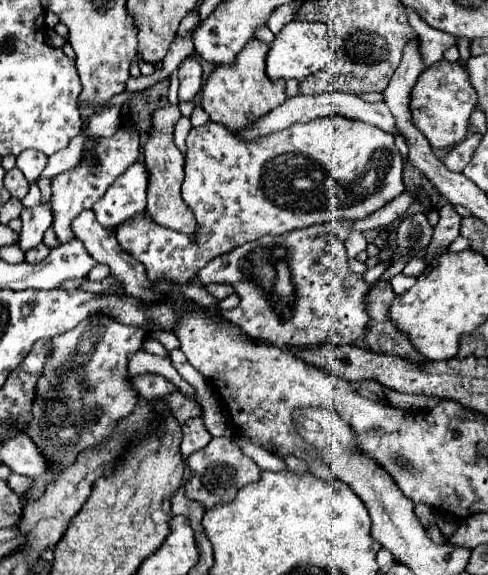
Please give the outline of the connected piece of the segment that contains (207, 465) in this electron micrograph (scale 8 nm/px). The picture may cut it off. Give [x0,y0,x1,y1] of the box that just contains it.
[185,436,261,510]

